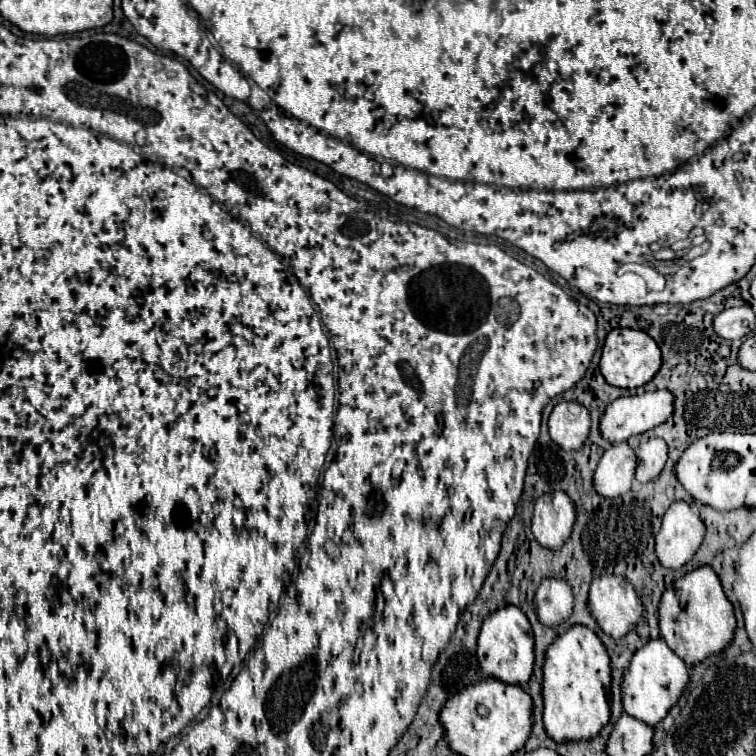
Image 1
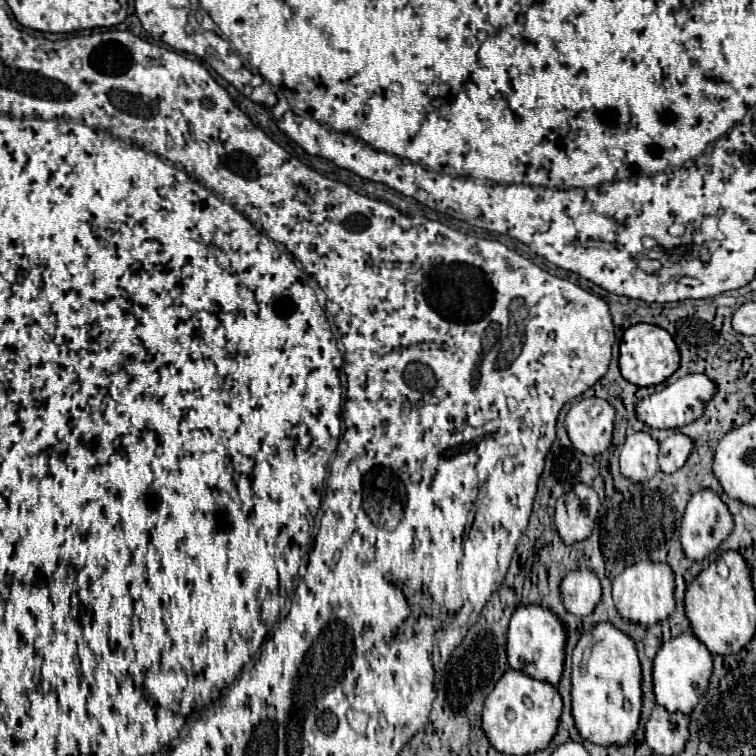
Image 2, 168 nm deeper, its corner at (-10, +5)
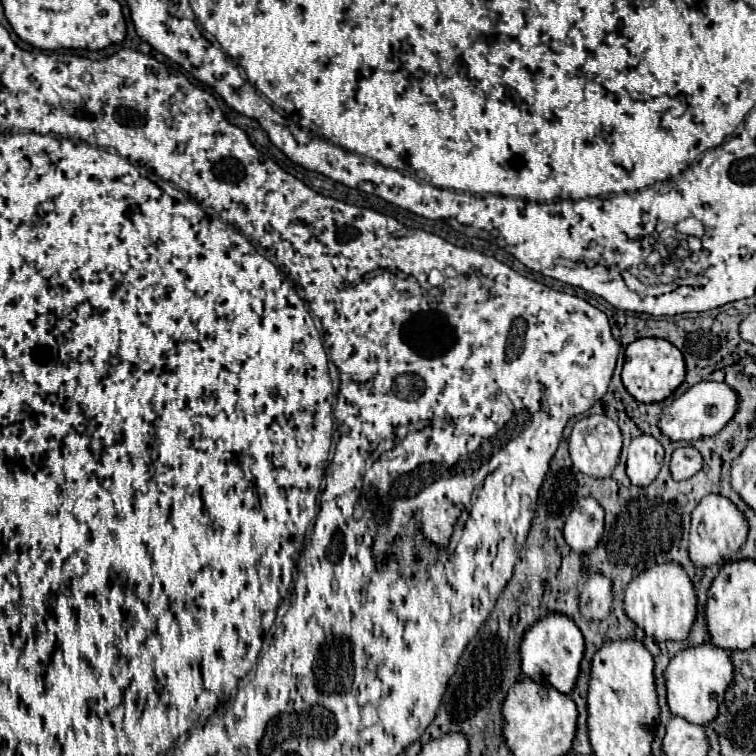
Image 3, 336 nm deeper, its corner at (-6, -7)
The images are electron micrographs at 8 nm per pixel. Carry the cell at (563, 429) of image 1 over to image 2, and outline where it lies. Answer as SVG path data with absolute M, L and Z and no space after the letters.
M601 398L575 402L565 416L565 428L573 446L587 456L601 454L611 444L613 416L615 410Z

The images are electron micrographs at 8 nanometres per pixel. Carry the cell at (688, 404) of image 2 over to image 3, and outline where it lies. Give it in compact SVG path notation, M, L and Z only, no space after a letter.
M699 382L693 388L689 388L681 398L673 400L669 408L663 410L659 428L665 436L671 440L699 440L719 434L729 422L731 416L735 416L735 408L739 406L739 394L725 382Z

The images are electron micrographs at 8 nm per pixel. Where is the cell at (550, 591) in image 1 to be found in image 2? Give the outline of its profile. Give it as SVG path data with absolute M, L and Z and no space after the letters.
M573 570L559 584L563 606L575 616L589 616L601 598L599 588L601 584L591 570Z

